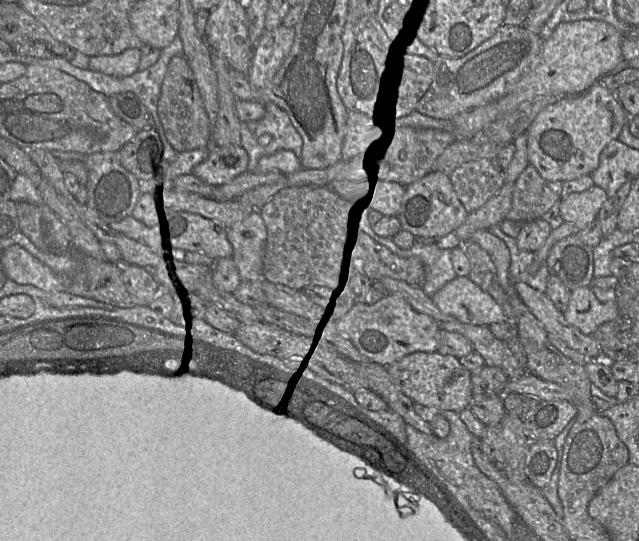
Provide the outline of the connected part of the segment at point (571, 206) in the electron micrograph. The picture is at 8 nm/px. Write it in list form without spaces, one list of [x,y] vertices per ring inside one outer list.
[[[597,186],[578,193],[571,193],[558,202],[563,221],[574,225],[579,231],[584,230],[597,219],[598,213],[607,201],[606,192]]]

